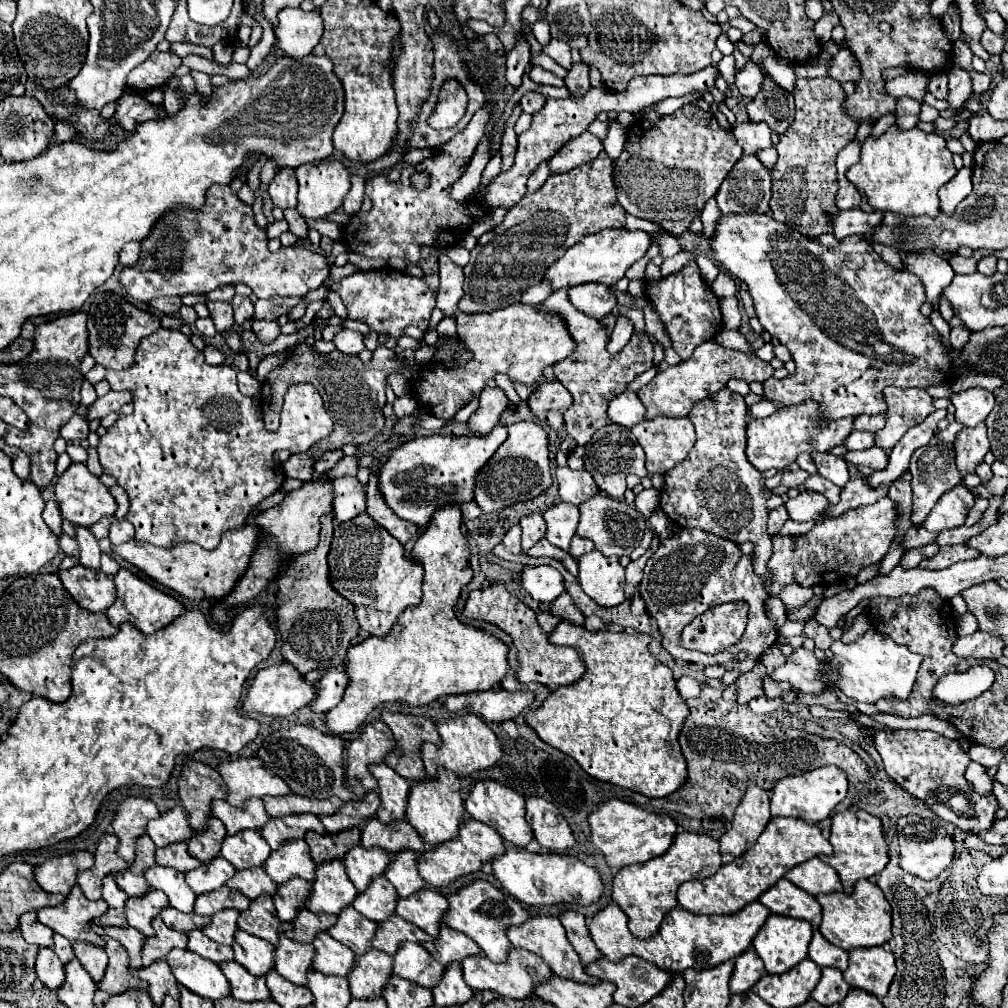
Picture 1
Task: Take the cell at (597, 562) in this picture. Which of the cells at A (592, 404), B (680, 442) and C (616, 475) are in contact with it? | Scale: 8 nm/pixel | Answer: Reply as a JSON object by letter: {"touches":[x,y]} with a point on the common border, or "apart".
{"A":"apart","B":"apart","C":"apart"}

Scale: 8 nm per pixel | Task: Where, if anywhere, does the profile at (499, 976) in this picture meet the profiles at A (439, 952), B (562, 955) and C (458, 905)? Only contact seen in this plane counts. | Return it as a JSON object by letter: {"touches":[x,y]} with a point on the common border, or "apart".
{"A":{"touches":[470,955]},"B":{"touches":[535,954]},"C":{"touches":[496,960]}}

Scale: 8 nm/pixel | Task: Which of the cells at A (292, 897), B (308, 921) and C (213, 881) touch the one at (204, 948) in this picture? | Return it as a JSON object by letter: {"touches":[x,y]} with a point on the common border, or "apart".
{"A":"apart","B":"apart","C":"apart"}

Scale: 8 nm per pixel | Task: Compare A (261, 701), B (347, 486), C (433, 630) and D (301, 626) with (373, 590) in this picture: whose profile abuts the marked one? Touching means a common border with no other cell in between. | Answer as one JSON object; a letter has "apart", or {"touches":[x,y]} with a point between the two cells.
{"A":"apart","B":{"touches":[351,518]},"C":{"touches":[408,605]},"D":{"touches":[333,584]}}

